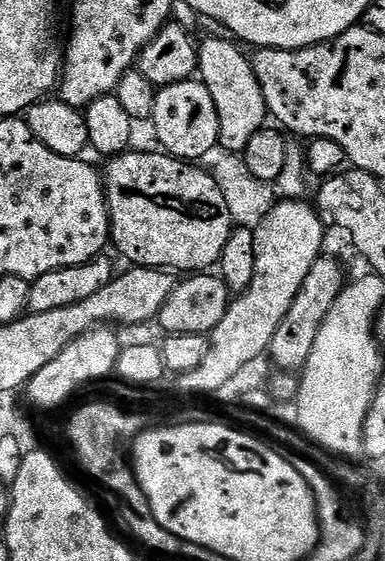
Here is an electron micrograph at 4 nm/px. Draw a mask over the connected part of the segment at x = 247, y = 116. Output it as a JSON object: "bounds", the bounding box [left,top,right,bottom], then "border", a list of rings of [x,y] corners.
{"bounds":[197,36,268,154],"border":[[[214,36],[198,44],[197,75],[202,84],[208,86],[212,102],[216,102],[216,114],[220,118],[218,146],[240,154],[248,146],[252,134],[256,134],[267,123],[268,113],[251,57],[245,56],[241,52],[243,49],[233,39],[230,40]]]}

